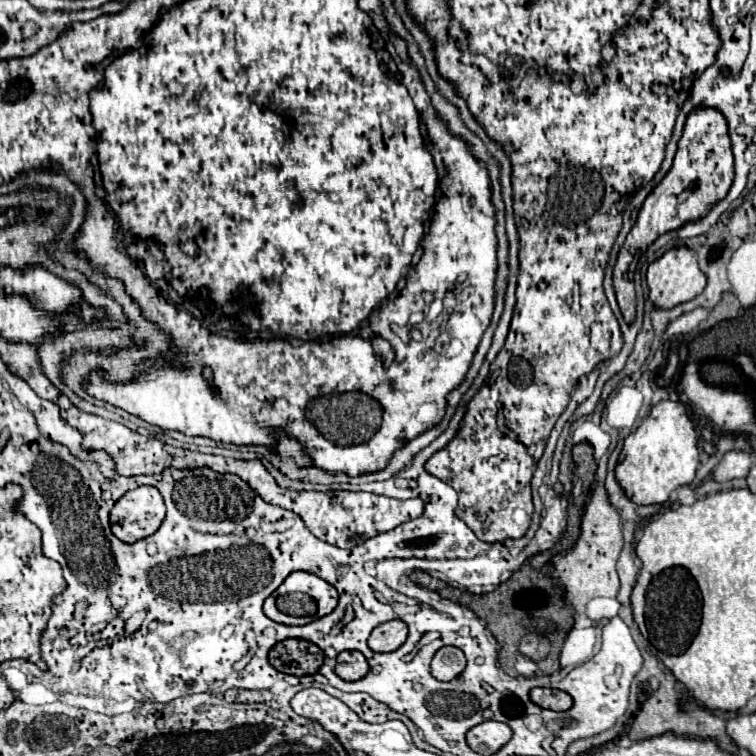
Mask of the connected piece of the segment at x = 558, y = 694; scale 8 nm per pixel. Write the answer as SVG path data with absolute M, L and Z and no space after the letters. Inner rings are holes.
M534 688L530 692L530 698L534 704L550 710L568 710L572 708L572 696L564 690L556 688Z

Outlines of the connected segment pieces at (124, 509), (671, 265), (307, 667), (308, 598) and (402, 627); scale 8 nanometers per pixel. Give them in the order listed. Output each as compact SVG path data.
M154 486L126 492L112 508L112 532L122 542L136 542L154 534L166 516L162 494Z
M682 246L682 248L672 248L664 256L654 260L648 266L646 282L648 282L649 300L652 300L660 308L674 308L674 306L678 306L682 302L688 302L688 300L696 298L704 290L704 286L706 286L706 276L698 268L696 254L690 248Z
M298 638L282 640L270 650L270 664L276 670L294 676L316 674L322 666L322 660L324 652L316 644Z
M292 572L274 592L276 608L290 616L326 616L338 604L332 584L310 572Z
M390 620L376 626L368 638L368 646L374 652L394 652L408 636L408 626L402 620Z

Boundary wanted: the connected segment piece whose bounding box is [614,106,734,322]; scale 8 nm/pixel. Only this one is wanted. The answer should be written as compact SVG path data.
M710 106L694 108L686 118L684 134L678 142L678 152L674 156L670 172L644 200L636 224L628 232L614 266L614 290L626 322L632 322L636 316L636 296L632 280L640 254L660 234L678 230L680 226L696 220L696 216L704 216L704 212L708 212L708 208L716 204L716 200L722 200L728 194L732 180L734 180L734 158L728 136L728 122L724 114Z

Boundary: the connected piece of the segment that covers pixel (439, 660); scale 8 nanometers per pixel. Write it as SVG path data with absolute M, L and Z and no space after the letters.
M444 646L444 648L440 648L434 654L432 664L430 664L432 676L436 680L444 680L444 682L456 678L464 670L464 666L466 666L464 652L460 648L456 648L456 646Z

